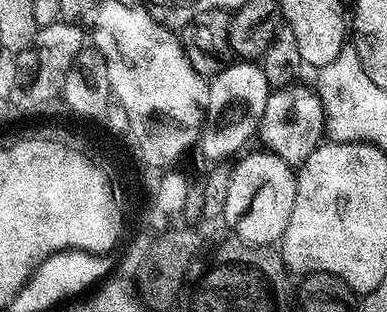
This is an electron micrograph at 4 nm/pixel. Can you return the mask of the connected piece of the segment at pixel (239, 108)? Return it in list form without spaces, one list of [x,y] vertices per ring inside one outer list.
[[[232,62],[214,76],[207,87],[202,128],[199,132],[198,150],[201,150],[203,156],[212,161],[212,164],[220,164],[236,152],[241,153],[248,146],[248,140],[257,135],[269,93],[267,76],[256,62]]]

